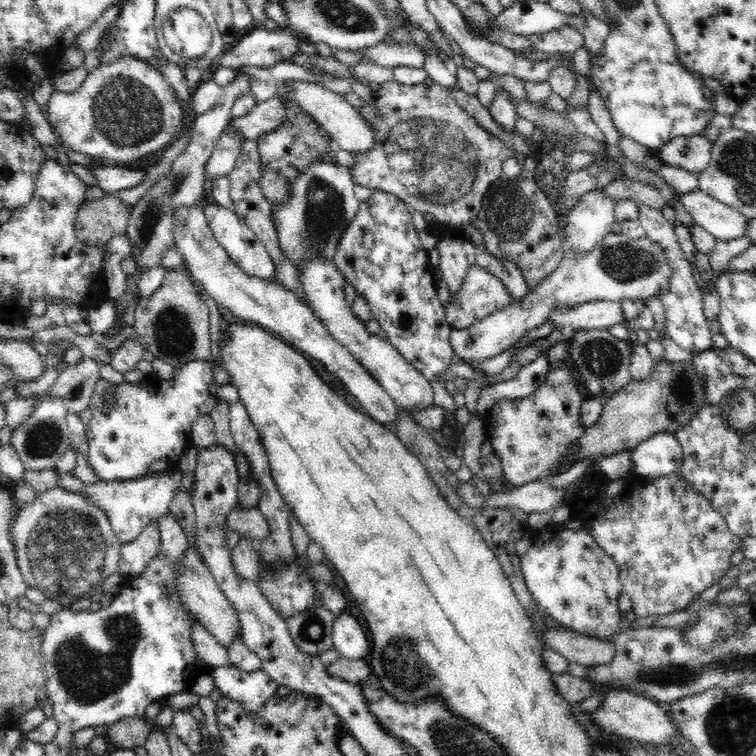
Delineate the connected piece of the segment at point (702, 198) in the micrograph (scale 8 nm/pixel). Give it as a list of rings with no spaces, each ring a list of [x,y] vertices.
[[[699,188],[680,196],[681,202],[696,224],[718,240],[745,236],[746,218],[739,210],[702,192]]]

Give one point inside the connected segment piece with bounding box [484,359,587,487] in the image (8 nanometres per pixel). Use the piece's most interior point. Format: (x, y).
(530, 435)

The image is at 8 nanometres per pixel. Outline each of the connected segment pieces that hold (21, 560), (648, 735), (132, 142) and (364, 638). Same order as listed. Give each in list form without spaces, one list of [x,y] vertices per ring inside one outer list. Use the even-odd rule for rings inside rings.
[[[56,486],[37,494],[30,503],[19,503],[14,520],[10,522],[10,535],[15,545],[16,563],[22,571],[22,577],[28,588],[40,589],[47,596],[40,604],[40,612],[49,616],[63,607],[68,608],[73,600],[90,598],[101,590],[102,582],[118,568],[122,544],[110,525],[108,515],[84,493],[72,493]]]
[[[614,689],[604,694],[599,707],[593,713],[593,720],[610,736],[620,739],[636,741],[651,746],[672,743],[679,738],[679,730],[671,721],[666,706],[632,690]]]
[[[122,56],[111,64],[101,64],[98,69],[87,74],[84,82],[75,91],[66,93],[54,90],[48,98],[47,106],[50,126],[60,144],[66,144],[72,150],[86,156],[110,158],[127,166],[148,154],[166,150],[189,123],[184,112],[185,102],[178,99],[167,78],[133,56]]]
[[[348,610],[335,617],[332,644],[342,658],[356,660],[365,658],[370,650],[370,640],[360,621]]]

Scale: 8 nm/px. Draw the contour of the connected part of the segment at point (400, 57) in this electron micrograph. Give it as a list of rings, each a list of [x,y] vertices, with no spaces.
[[[378,43],[375,47],[365,49],[367,58],[362,63],[376,64],[383,68],[406,66],[423,68],[426,61],[426,51],[414,43],[392,44]]]

